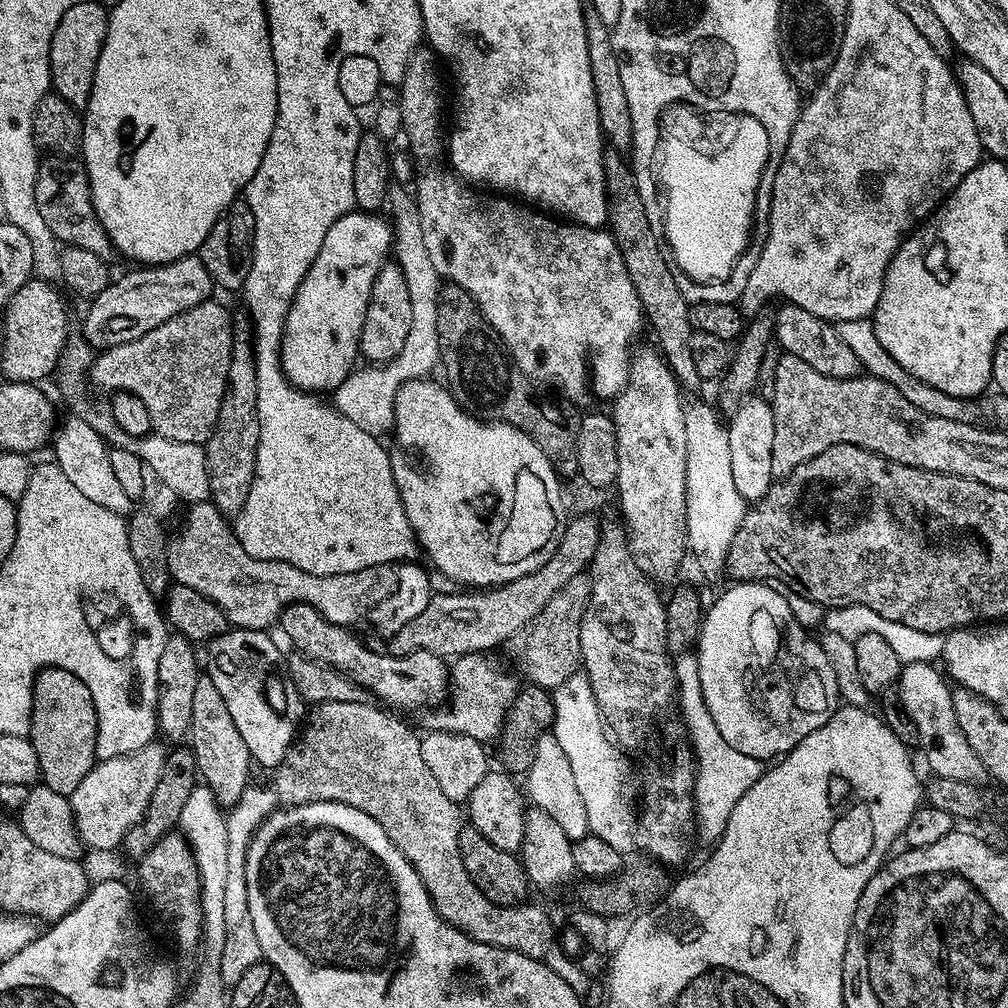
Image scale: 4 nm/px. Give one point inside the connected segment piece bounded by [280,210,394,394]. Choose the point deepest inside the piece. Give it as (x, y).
(321, 339)

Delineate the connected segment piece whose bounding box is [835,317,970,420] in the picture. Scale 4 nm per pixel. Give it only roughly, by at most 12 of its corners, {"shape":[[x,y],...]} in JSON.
{"shape":[[869,317],[835,327],[861,367],[935,417],[968,420],[967,404],[916,378],[878,340]]}

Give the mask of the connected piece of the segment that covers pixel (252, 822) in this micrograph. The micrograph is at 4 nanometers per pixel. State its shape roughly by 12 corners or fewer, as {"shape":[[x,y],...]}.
{"shape":[[249,783],[226,816],[226,946],[220,977],[234,986],[261,963],[250,918],[246,854],[278,807],[275,787]]}

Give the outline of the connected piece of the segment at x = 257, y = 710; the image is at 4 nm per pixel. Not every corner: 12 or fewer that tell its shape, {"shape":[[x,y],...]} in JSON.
{"shape":[[267,631],[207,641],[218,686],[253,761],[297,739],[306,702]]}

